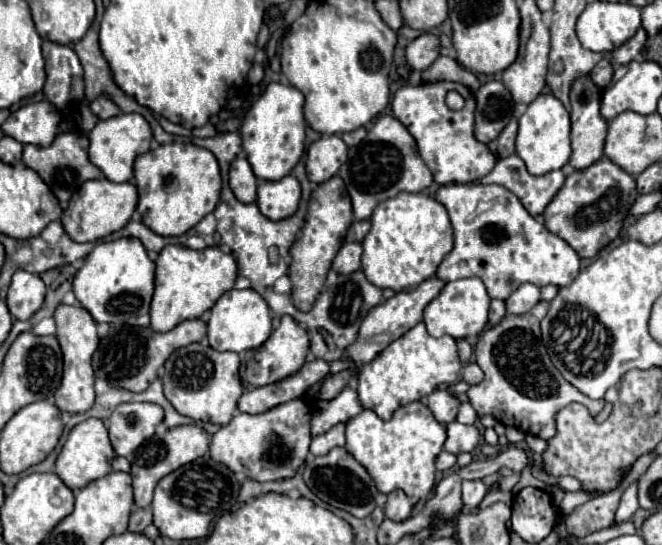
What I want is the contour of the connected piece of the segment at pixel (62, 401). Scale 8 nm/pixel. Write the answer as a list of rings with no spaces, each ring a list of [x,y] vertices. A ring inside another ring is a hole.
[[[60,304],[54,312],[54,320],[56,320],[56,328],[58,328],[56,338],[60,342],[62,356],[64,356],[62,382],[54,394],[56,406],[68,414],[84,414],[94,404],[94,388],[92,388],[94,386],[94,370],[90,366],[90,360],[92,360],[94,350],[98,348],[96,322],[88,314],[88,310],[82,308],[80,304],[72,304],[72,306]]]

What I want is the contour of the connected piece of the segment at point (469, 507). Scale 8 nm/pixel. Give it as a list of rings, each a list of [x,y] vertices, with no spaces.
[[[464,480],[462,482],[462,500],[464,500],[464,512],[476,512],[478,504],[482,502],[484,494],[488,492],[488,486],[482,480]]]

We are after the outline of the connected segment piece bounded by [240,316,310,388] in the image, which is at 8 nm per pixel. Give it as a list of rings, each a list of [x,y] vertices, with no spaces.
[[[282,316],[280,326],[272,332],[272,336],[256,350],[248,350],[240,354],[242,366],[240,366],[240,378],[258,388],[258,386],[266,386],[266,384],[274,384],[294,372],[298,372],[298,368],[302,368],[306,354],[308,354],[308,332],[302,330],[290,316]]]

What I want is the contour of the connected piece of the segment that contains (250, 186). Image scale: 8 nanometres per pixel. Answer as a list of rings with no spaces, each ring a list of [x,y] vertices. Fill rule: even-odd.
[[[236,158],[230,166],[230,188],[244,204],[256,200],[256,176],[246,158]]]

